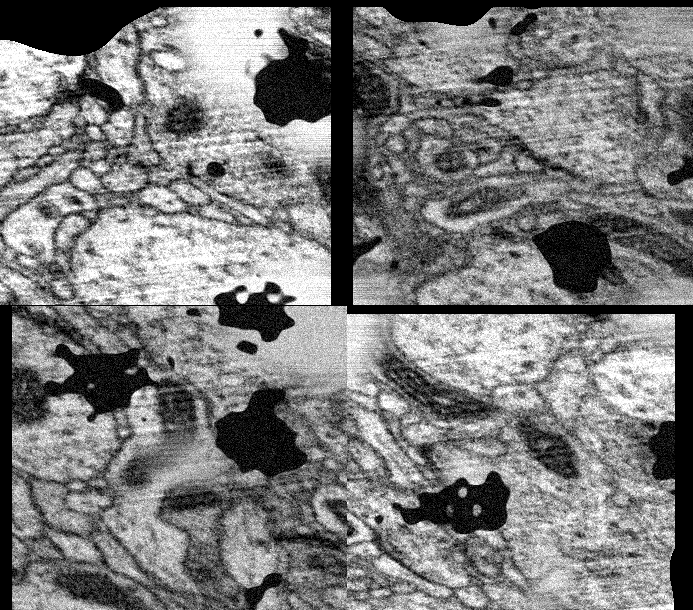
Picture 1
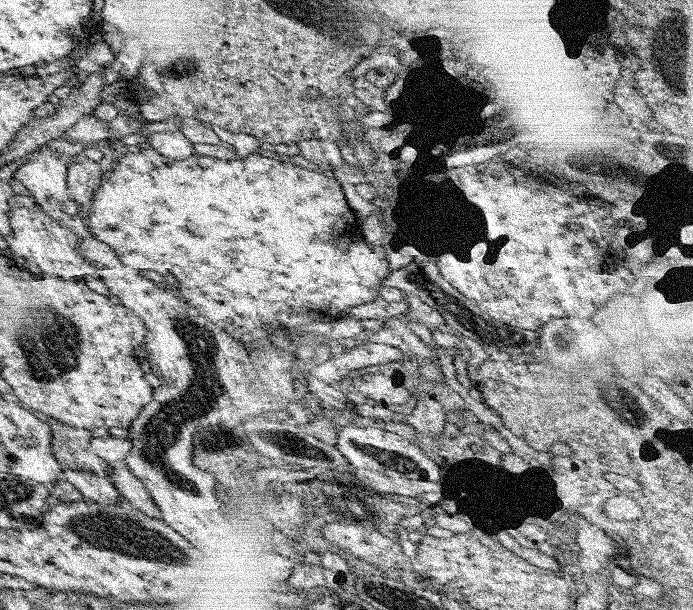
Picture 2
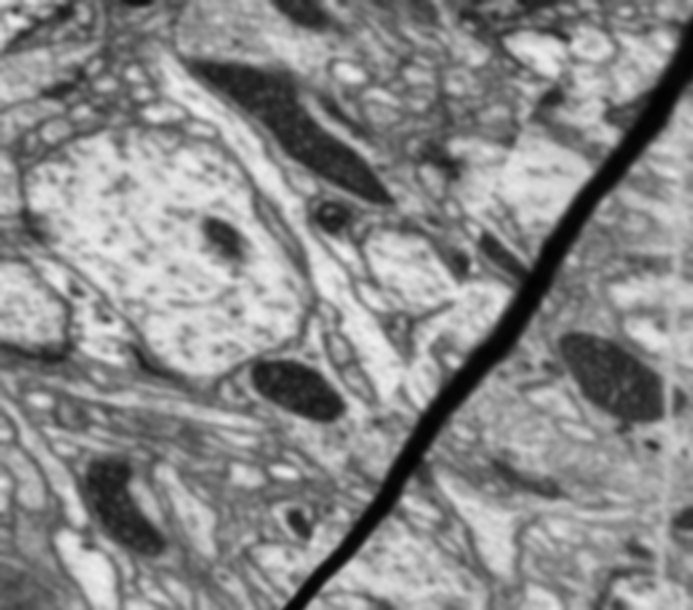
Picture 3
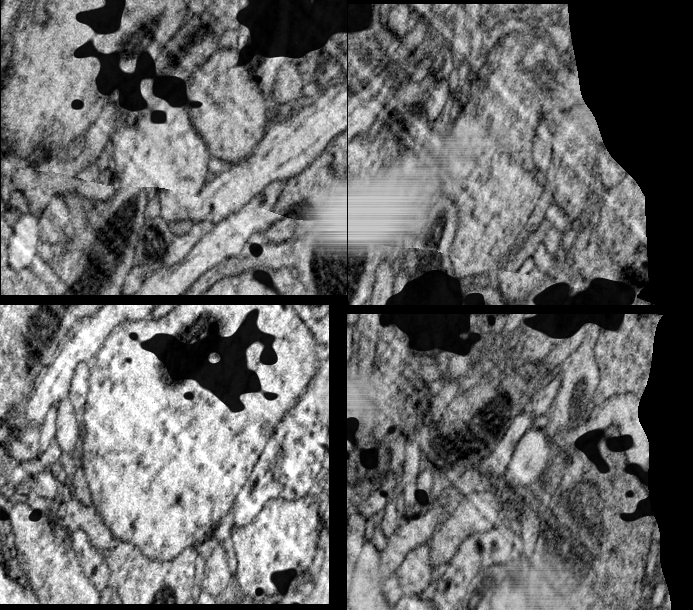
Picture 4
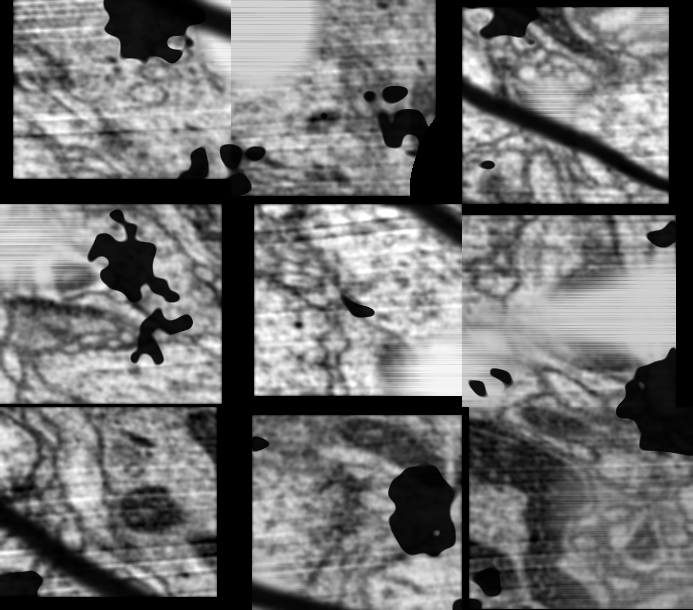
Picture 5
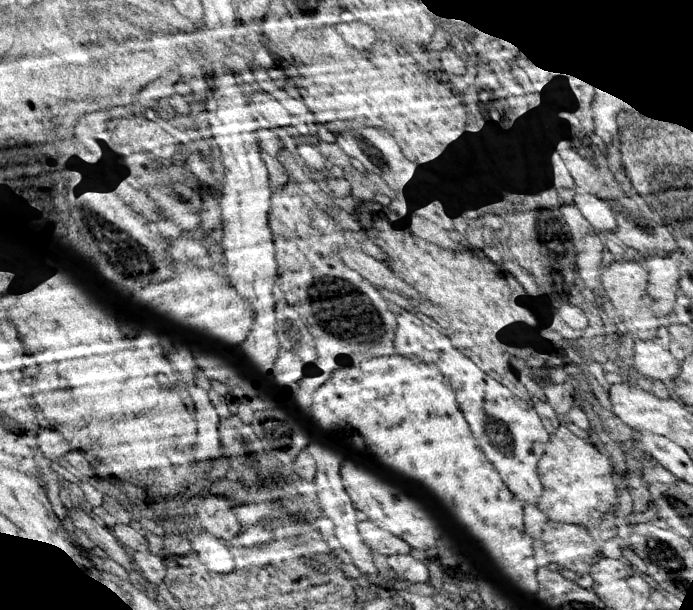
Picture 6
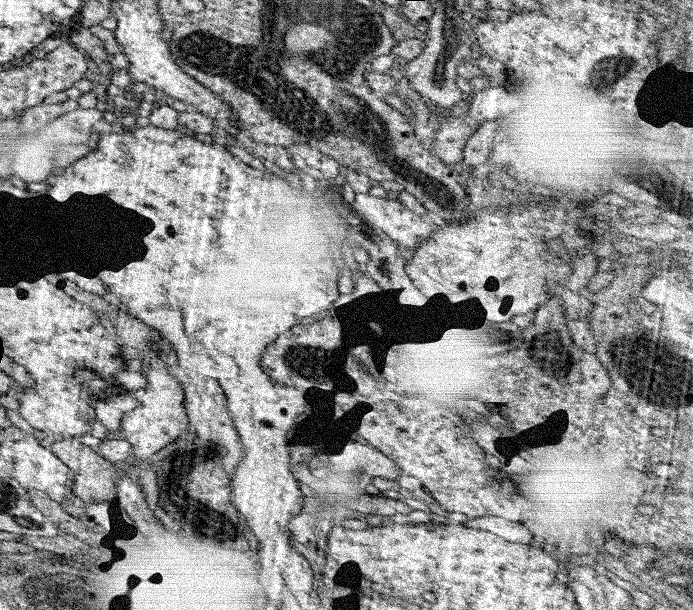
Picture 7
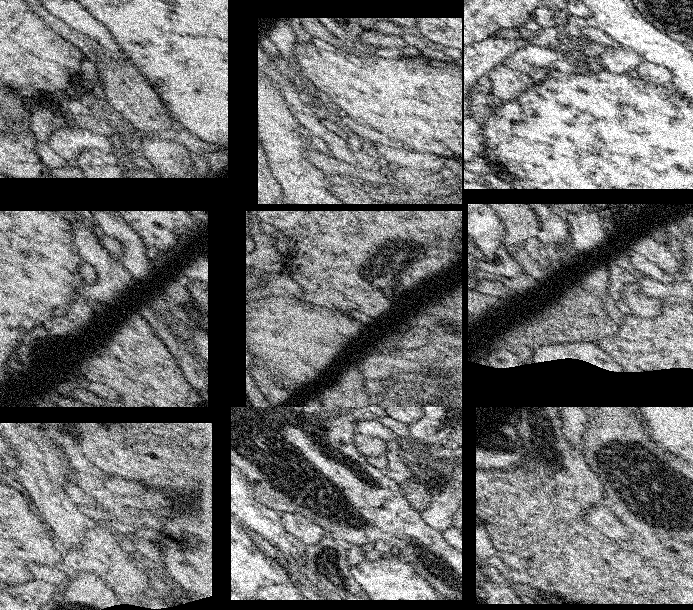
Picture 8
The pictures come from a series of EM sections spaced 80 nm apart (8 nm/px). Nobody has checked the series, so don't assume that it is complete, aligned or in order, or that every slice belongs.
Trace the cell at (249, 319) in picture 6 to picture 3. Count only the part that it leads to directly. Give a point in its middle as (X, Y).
(481, 313)

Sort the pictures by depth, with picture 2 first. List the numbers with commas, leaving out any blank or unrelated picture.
2, 1, 5, 7, 8, 3, 4, 6

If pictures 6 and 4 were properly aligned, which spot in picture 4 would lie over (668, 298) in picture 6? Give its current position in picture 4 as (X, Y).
(484, 560)

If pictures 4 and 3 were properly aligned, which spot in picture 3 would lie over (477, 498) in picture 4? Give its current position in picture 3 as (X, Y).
(50, 503)

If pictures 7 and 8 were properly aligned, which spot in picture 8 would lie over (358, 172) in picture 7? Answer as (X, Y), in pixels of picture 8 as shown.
(353, 538)

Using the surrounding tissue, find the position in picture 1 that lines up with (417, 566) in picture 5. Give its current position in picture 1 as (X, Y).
(653, 360)

